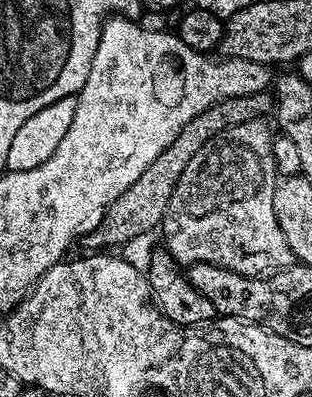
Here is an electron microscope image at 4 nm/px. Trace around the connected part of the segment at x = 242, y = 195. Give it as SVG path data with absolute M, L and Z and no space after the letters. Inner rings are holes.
M262 120L244 122L216 134L209 142L211 147L225 147L225 159L233 159L233 179L237 179L237 203L169 203L165 215L161 219L160 234L165 234L164 250L172 255L181 265L206 263L222 267L240 275L264 277L273 275L294 266L291 245L287 245L287 237L283 237L283 229L279 229L275 217L274 189L277 172L274 165L272 132L268 131Z

